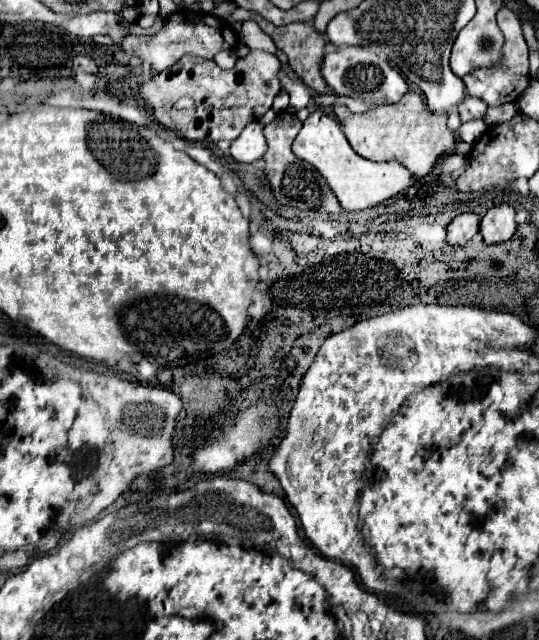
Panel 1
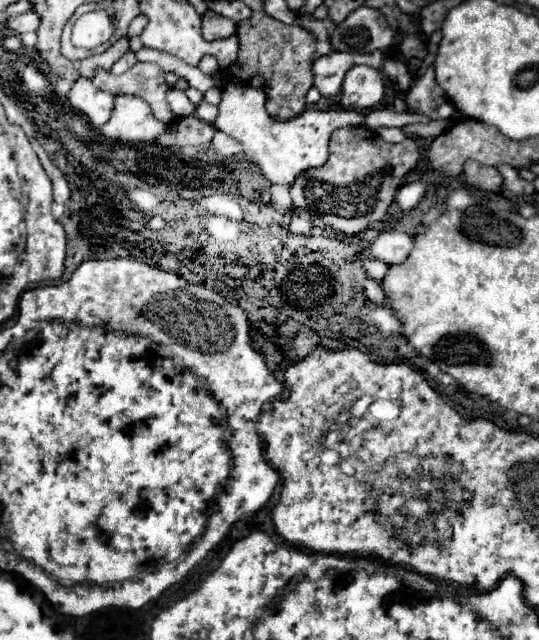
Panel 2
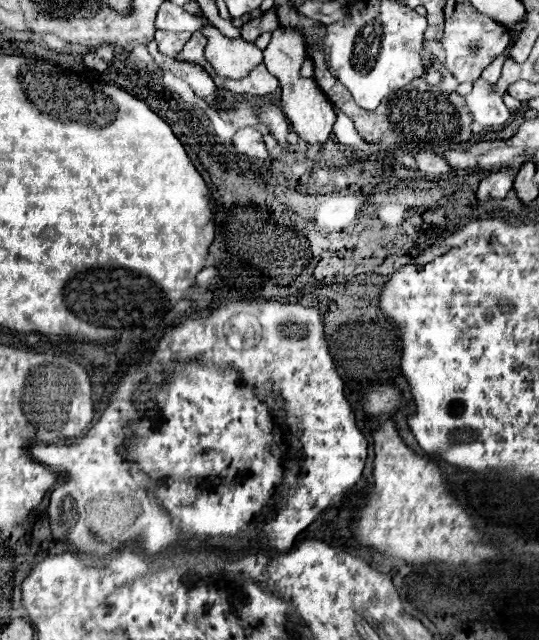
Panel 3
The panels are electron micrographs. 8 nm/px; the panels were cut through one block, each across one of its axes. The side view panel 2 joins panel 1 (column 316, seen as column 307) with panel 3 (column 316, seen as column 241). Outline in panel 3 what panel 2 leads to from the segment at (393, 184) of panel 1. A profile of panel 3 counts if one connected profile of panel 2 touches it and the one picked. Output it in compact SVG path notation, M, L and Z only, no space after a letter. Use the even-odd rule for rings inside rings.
M282 27L278 29L272 32L270 43L263 50L263 64L273 76L280 80L282 108L284 108L284 114L288 116L290 124L292 124L292 130L302 140L306 140L310 146L312 144L322 146L330 138L332 124L336 122L336 114L332 110L332 104L324 96L324 92L318 88L318 84L312 78L300 76L300 66L308 58L304 36L298 30L286 30Z

